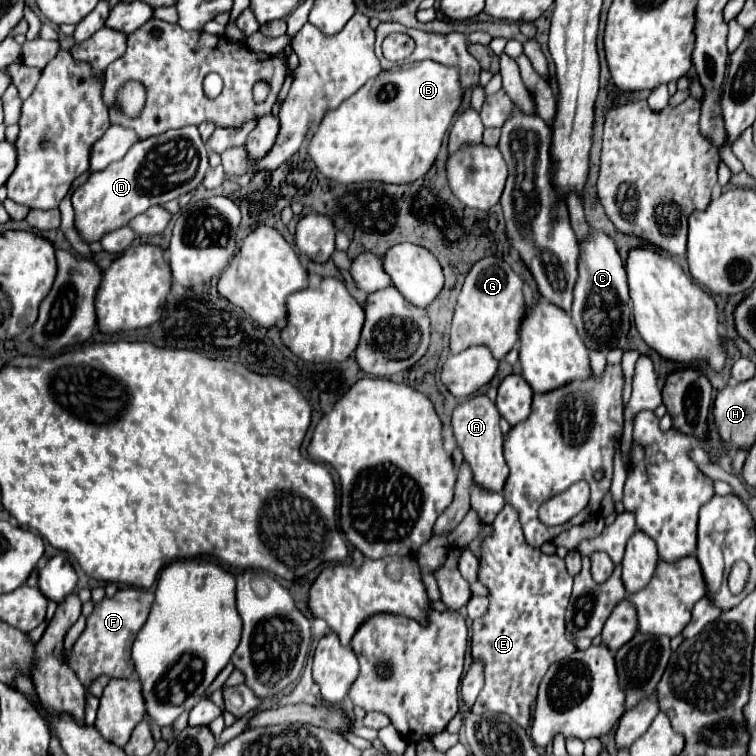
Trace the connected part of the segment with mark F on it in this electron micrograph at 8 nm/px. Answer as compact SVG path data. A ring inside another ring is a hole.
M121 588L113 598L103 598L103 602L95 606L91 616L87 618L87 628L73 646L73 652L65 656L67 664L75 670L85 686L89 686L91 680L101 674L107 674L111 678L127 678L135 672L131 646L149 616L153 600L155 596L149 590Z

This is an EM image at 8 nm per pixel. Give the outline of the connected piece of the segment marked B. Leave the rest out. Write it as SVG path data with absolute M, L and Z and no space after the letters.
M431 60L395 66L367 80L339 108L327 110L307 154L325 178L339 184L415 182L437 158L461 94L457 68L445 68Z

